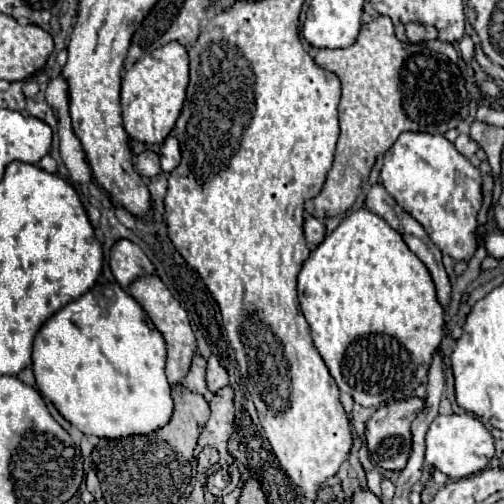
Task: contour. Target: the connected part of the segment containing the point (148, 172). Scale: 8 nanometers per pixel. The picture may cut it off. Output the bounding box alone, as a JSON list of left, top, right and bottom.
[136,150,160,178]

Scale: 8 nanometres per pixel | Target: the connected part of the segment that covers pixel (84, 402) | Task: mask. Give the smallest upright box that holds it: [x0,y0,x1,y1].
[32,282,172,438]

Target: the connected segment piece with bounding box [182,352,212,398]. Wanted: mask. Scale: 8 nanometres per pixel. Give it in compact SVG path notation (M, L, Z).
M196 352L194 358L192 358L192 364L190 364L190 370L188 370L188 374L184 376L184 382L182 382L182 384L184 384L188 390L192 390L192 392L202 394L204 398L210 398L212 394L210 394L208 388L206 388L204 370L206 370L206 360Z

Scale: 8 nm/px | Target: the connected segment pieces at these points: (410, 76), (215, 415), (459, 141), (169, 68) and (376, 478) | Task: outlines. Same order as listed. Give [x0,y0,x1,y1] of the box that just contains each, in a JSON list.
[[306,16,468,220],[196,386,234,452],[454,134,478,158],[120,44,188,146],[366,470,382,498]]

